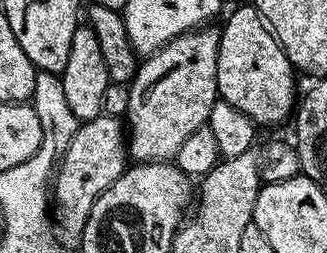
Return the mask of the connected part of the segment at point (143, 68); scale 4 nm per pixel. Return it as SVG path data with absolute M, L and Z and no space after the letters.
M220 26L198 27L195 31L188 31L175 37L138 66L136 73L133 74L132 83L128 84L127 155L130 160L139 163L163 163L176 160L179 145L183 145L183 141L187 141L187 137L191 137L195 129L208 124L211 105L215 105L219 98L217 66L219 65L220 40Z

